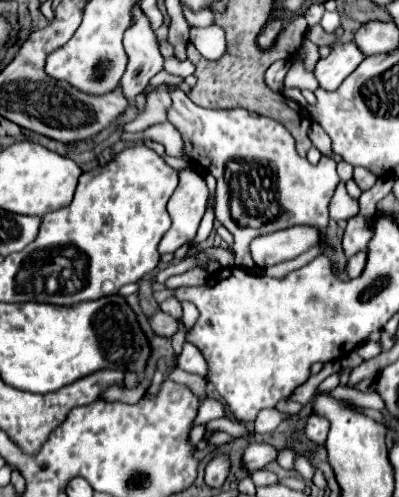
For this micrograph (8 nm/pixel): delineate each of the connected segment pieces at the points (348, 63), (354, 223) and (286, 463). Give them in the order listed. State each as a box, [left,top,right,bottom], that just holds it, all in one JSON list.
[[314,42,366,90],[342,216,374,258],[278,448,296,470]]

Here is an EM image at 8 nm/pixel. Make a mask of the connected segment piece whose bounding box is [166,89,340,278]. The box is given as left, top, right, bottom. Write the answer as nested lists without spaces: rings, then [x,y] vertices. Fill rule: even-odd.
[[[180,89],[172,92],[172,106],[166,116],[182,134],[184,148],[192,160],[216,178],[216,220],[220,220],[234,238],[256,238],[296,224],[310,224],[322,231],[322,240],[314,250],[296,260],[274,264],[266,268],[264,274],[284,278],[323,252],[328,244],[325,233],[330,220],[328,207],[340,181],[332,158],[322,156],[314,166],[298,156],[294,138],[276,120],[242,108],[206,110],[196,106]]]

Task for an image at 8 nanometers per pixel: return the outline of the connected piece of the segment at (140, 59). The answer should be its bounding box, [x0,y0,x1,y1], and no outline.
[120,8,164,100]

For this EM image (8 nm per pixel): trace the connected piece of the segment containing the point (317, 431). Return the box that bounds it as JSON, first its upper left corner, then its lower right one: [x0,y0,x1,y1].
[300,416,330,444]

